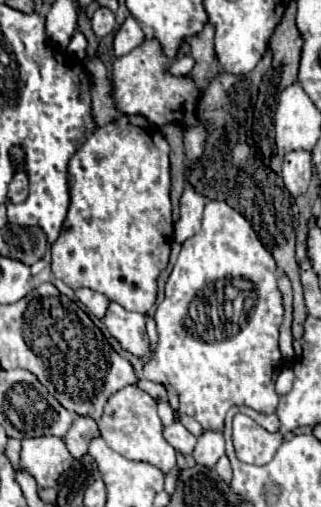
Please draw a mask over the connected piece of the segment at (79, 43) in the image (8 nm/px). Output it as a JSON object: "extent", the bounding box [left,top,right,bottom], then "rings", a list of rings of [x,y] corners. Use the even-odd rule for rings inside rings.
{"extent":[68,31,88,59],"rings":[[[74,31],[72,39],[70,39],[70,45],[68,45],[68,51],[74,53],[78,59],[84,59],[84,55],[86,55],[86,47],[88,47],[86,37],[84,37],[80,31]]]}

